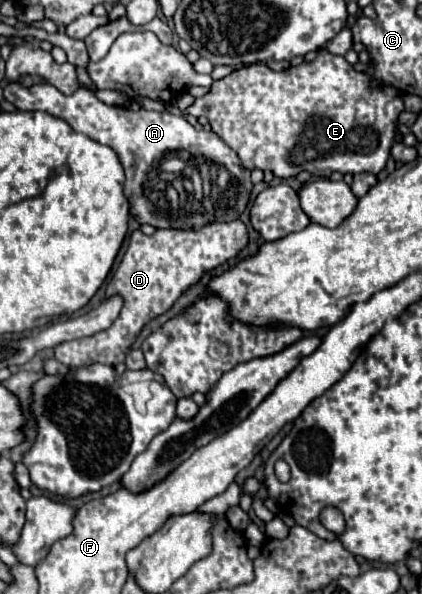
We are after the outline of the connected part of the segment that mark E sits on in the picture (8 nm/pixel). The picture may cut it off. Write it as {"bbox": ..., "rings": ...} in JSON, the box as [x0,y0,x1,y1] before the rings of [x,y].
{"bbox":[185,49,403,179],"rings":[[[321,49],[317,53],[317,57],[311,61],[311,63],[301,63],[297,67],[289,67],[285,71],[273,71],[269,69],[267,65],[251,65],[251,67],[243,67],[243,69],[235,69],[231,75],[219,79],[213,83],[211,91],[205,95],[205,97],[199,97],[195,99],[195,103],[185,111],[189,115],[195,115],[195,117],[207,117],[213,131],[239,155],[239,159],[243,161],[243,165],[247,169],[261,169],[261,171],[273,171],[275,177],[281,177],[281,179],[289,179],[289,177],[295,177],[297,173],[301,171],[309,171],[313,177],[329,177],[333,171],[339,171],[339,173],[373,173],[377,175],[379,171],[383,171],[389,155],[391,155],[391,147],[393,147],[393,135],[395,135],[395,121],[399,117],[399,113],[403,111],[403,97],[397,89],[393,87],[387,87],[387,89],[381,89],[377,83],[373,83],[365,73],[359,73],[353,69],[353,65],[349,65],[345,61],[345,57],[337,57],[337,55],[331,55],[327,53],[325,49]]]}

